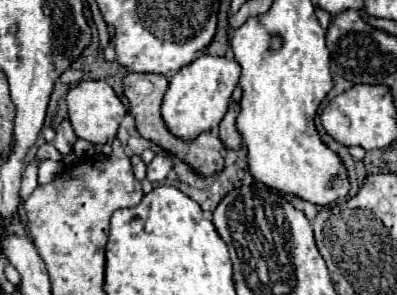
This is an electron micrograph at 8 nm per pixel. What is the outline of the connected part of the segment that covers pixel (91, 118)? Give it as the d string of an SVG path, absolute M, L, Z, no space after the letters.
M79 81L75 87L71 87L67 95L67 107L75 135L93 145L111 143L117 135L121 119L125 117L125 107L107 81Z

